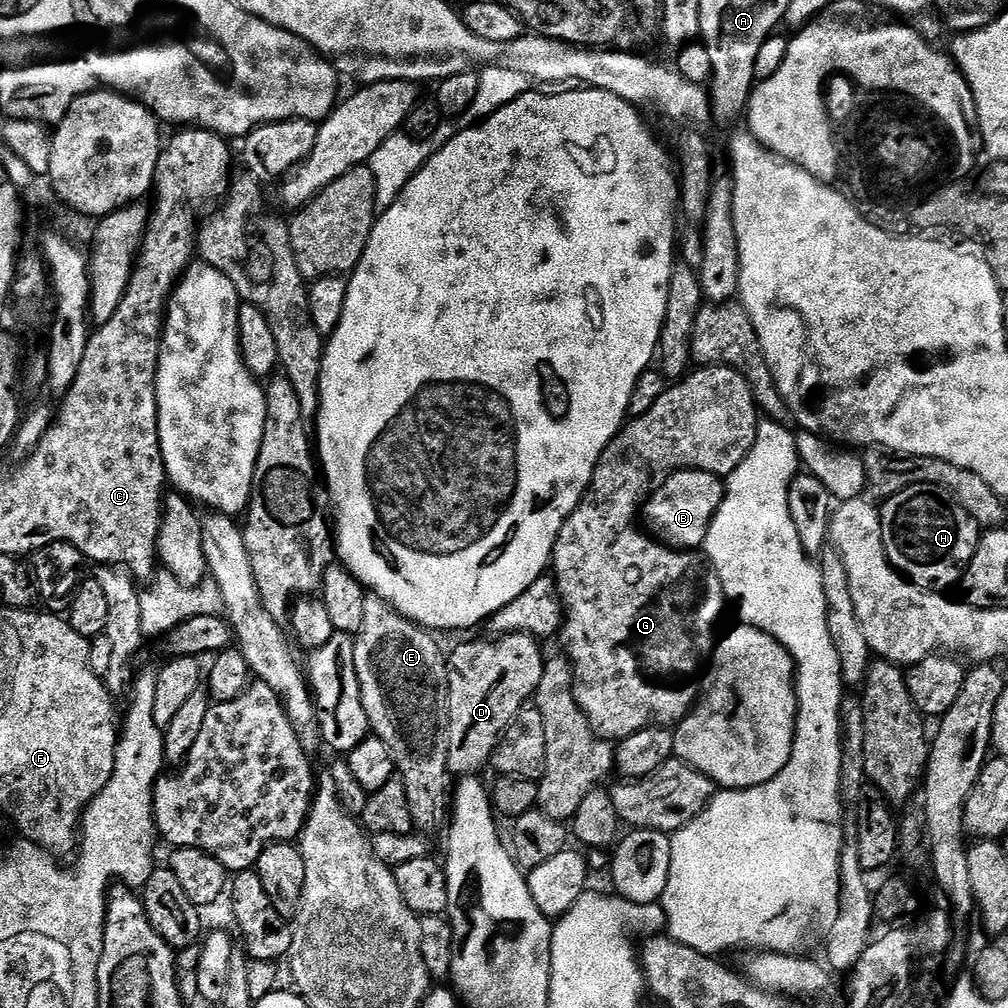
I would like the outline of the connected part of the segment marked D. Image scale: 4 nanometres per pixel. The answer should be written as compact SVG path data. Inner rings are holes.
M515 632L509 636L496 636L492 640L472 640L469 644L460 644L452 653L446 656L446 715L448 717L448 770L453 777L468 778L479 770L483 764L487 765L492 758L492 752L500 744L500 738L506 729L512 725L512 719L515 718L520 709L525 707L535 697L538 682L542 682L542 674L546 663L546 656L540 653L537 637L528 636L524 632Z

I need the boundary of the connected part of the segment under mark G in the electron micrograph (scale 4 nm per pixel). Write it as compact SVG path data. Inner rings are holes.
M700 366L695 370L689 371L683 378L675 381L671 386L665 387L662 398L658 398L658 402L654 402L654 406L650 406L650 410L646 410L646 414L629 419L621 428L620 433L609 442L604 453L600 455L600 464L594 470L592 481L588 483L588 489L585 490L584 497L580 499L577 508L566 518L566 522L556 539L556 544L552 547L550 572L556 575L554 592L562 609L562 623L558 633L558 641L560 640L561 646L564 647L565 653L563 652L563 655L572 668L574 702L580 707L594 734L609 742L625 740L653 726L675 726L692 711L694 701L698 696L696 675L699 674L700 667L702 667L702 672L706 661L714 651L714 645L718 640L716 623L719 622L724 608L726 609L724 591L719 586L704 588L704 568L706 572L706 564L695 551L670 548L667 544L651 538L649 535L645 534L643 536L632 525L635 520L638 520L638 511L641 509L642 501L649 491L648 483L652 480L652 472L671 474L673 472L695 470L726 478L739 466L742 458L746 458L746 454L750 454L750 446L754 446L758 409L756 400L752 397L752 387L749 386L748 380L742 373L723 366Z

